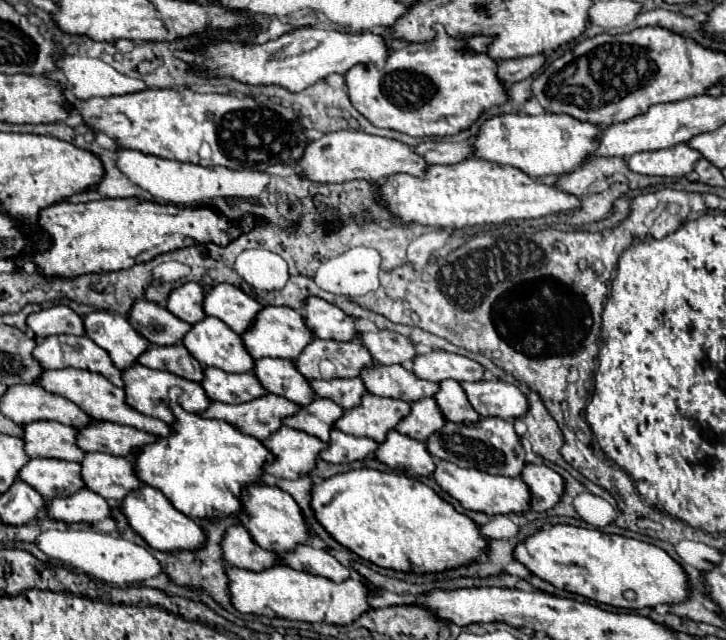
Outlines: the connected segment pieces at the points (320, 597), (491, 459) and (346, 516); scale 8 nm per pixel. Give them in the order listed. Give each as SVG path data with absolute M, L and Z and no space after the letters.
M226 566L228 590L232 608L242 614L260 614L268 618L288 618L288 620L304 620L304 622L328 622L328 624L350 624L354 616L368 612L370 592L362 588L360 578L348 578L340 584L326 580L322 576L314 576L308 572L298 572L294 568L270 566L260 572L242 570L236 566Z
M482 418L474 424L456 424L446 422L438 432L430 434L426 440L426 448L434 458L452 462L460 468L476 468L488 474L500 476L518 476L522 472L526 460L522 456L522 446L518 442L518 434L510 420L502 418Z
M372 468L348 470L320 484L312 484L312 510L322 528L344 548L358 554L360 558L402 572L442 572L446 568L468 564L482 554L486 540L478 534L478 526L464 514L458 514L448 502L444 502L432 488L396 472L380 472Z

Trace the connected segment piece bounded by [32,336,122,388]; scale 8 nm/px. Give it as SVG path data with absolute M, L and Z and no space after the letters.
M46 336L34 348L34 360L42 368L80 368L102 374L114 386L122 386L118 380L118 368L110 364L110 356L98 348L88 336Z

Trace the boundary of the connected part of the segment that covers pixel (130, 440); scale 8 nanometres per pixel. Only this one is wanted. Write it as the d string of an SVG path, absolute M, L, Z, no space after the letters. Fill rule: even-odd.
M90 420L86 426L76 430L78 448L84 452L106 452L112 456L130 456L130 448L134 448L134 444L146 444L146 440L150 440L148 432L106 420Z

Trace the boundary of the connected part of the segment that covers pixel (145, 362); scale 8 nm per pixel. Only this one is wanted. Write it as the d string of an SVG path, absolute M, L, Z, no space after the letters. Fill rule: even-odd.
M182 344L150 348L138 356L138 362L146 368L166 370L186 380L202 380L202 366L190 356L190 352L186 352L186 348L182 348Z

